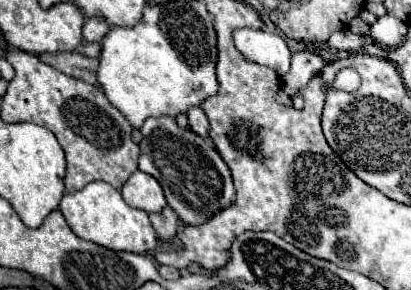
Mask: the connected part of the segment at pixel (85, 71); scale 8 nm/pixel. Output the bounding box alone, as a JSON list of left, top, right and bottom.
[40,52,100,86]

